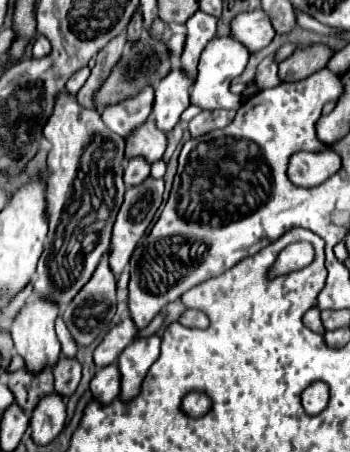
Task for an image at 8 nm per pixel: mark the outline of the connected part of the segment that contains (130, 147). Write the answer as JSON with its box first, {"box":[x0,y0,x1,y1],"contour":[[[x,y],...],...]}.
{"box":[124,116,166,164],"contour":[[[150,116],[142,126],[138,126],[136,130],[132,130],[130,136],[124,138],[126,140],[126,158],[136,158],[136,156],[142,156],[148,164],[154,164],[158,162],[164,152],[166,152],[166,132],[162,132],[154,118]]]}

